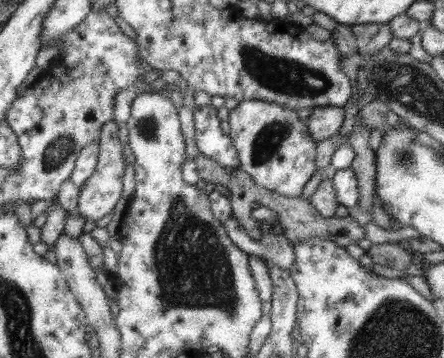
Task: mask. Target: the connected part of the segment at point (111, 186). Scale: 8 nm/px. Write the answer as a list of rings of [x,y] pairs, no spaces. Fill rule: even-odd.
[[[115,122],[107,123],[102,126],[102,134],[100,134],[99,141],[99,158],[98,165],[94,174],[86,180],[86,184],[82,186],[79,192],[78,198],[78,210],[80,216],[84,217],[85,220],[95,220],[110,214],[120,196],[122,196],[123,191],[123,176],[125,175],[125,167],[127,164],[124,163],[124,150],[122,147],[122,142],[118,137],[118,130],[120,128]]]

